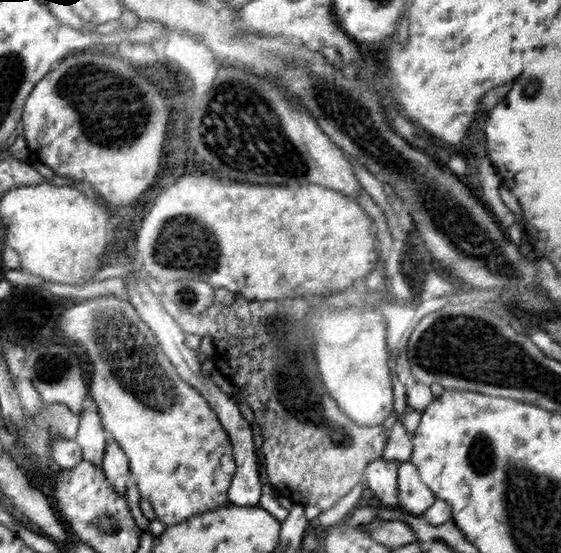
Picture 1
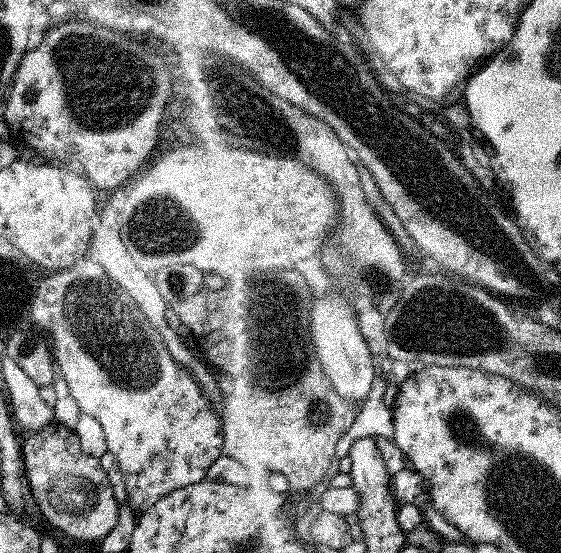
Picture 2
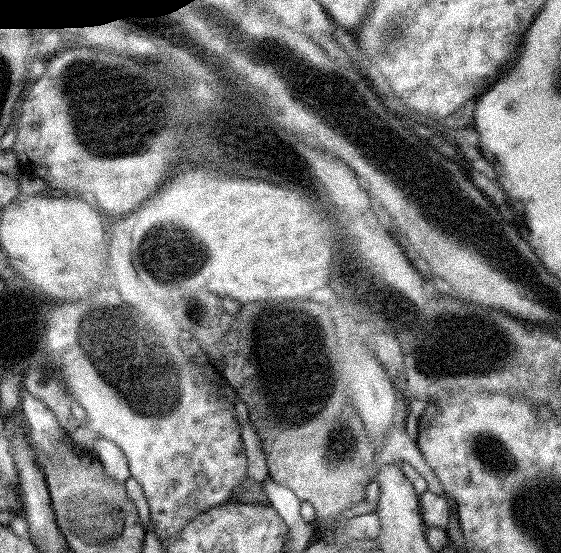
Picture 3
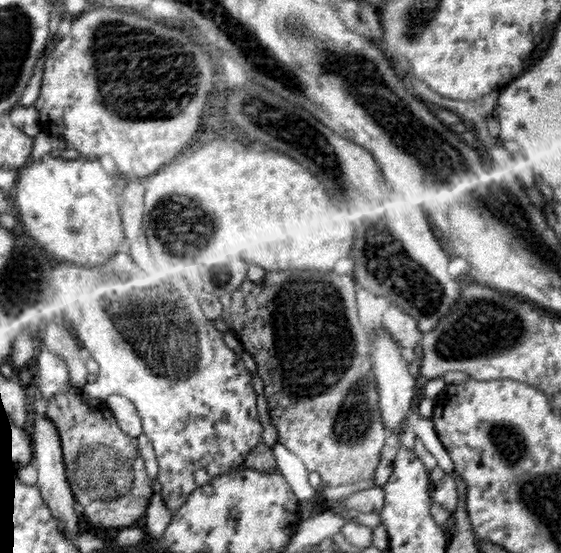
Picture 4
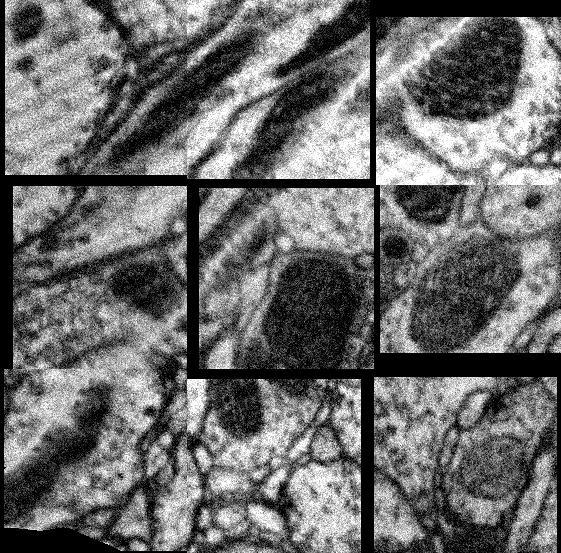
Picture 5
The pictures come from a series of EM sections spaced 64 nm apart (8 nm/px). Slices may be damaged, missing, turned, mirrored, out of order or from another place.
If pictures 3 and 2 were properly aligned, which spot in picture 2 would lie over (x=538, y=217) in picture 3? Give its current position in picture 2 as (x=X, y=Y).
(x=526, y=200)

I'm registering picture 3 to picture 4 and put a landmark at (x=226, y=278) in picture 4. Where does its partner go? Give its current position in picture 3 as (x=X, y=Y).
(x=205, y=316)

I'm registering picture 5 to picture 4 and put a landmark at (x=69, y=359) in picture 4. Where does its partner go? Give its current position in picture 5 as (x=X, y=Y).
(x=544, y=336)

